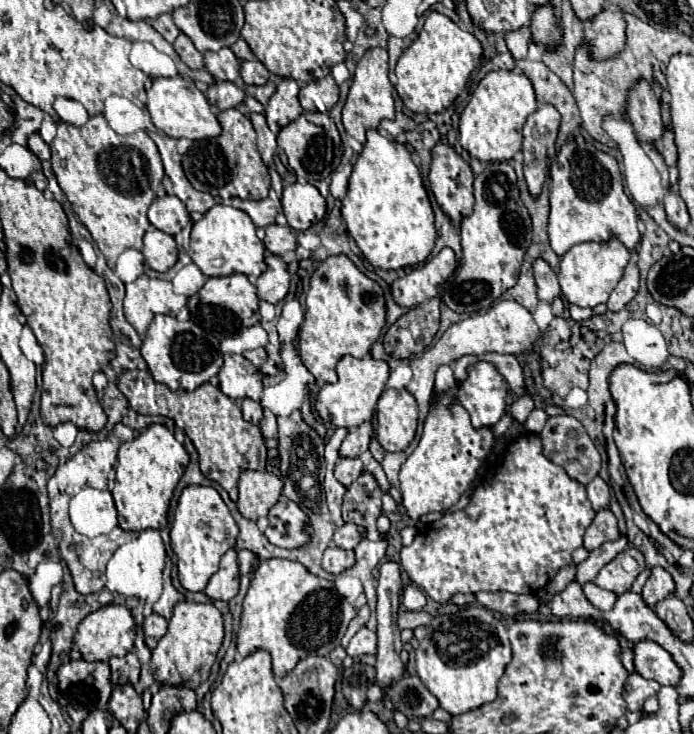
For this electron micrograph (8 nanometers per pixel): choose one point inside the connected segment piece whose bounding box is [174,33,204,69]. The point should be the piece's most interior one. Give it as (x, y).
(184, 47)

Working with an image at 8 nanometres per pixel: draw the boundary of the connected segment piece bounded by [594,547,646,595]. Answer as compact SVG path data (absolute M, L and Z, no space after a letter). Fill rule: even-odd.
M628 547L622 553L618 553L616 559L612 559L606 567L600 569L594 583L602 589L614 591L616 595L622 595L630 589L630 585L644 569L644 555L636 547Z

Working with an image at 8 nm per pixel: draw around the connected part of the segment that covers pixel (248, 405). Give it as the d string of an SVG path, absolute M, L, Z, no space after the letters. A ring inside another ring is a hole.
M252 399L242 401L242 413L244 413L244 419L254 425L258 425L262 421L262 405Z

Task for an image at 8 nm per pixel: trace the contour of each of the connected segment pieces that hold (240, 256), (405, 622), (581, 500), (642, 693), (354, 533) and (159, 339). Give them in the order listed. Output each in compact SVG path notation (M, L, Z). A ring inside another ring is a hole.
M214 205L200 221L194 223L190 237L190 257L208 277L230 277L234 273L242 273L254 281L258 275L262 275L262 271L266 271L264 243L256 237L252 219L244 211L224 205Z
M404 611L398 617L398 627L400 629L416 629L420 625L428 625L432 621L432 615L428 611Z
M522 433L506 445L506 451L498 457L496 467L484 475L470 503L464 509L424 525L412 545L402 547L400 563L420 589L442 605L450 603L458 593L538 593L562 567L572 565L572 551L582 545L582 535L590 527L594 515L584 485L574 483L562 467L550 463L542 455L538 435Z
M632 673L632 675L628 675L628 679L626 679L626 685L624 685L624 699L626 699L626 703L628 703L628 711L642 711L642 705L644 705L644 701L648 699L648 697L652 697L652 695L658 695L658 691L660 691L660 685L656 683L656 681L650 681L650 679L642 679L640 675L636 675L636 673Z
M346 523L342 527L336 529L334 533L334 543L336 547L340 549L346 549L346 551L352 551L358 543L360 543L360 533L358 533L358 527L354 523Z
M156 315L152 319L142 343L142 357L148 363L154 381L172 391L194 391L218 375L222 367L222 353L218 347L210 347L202 327L198 327L194 321L182 323L170 315Z

